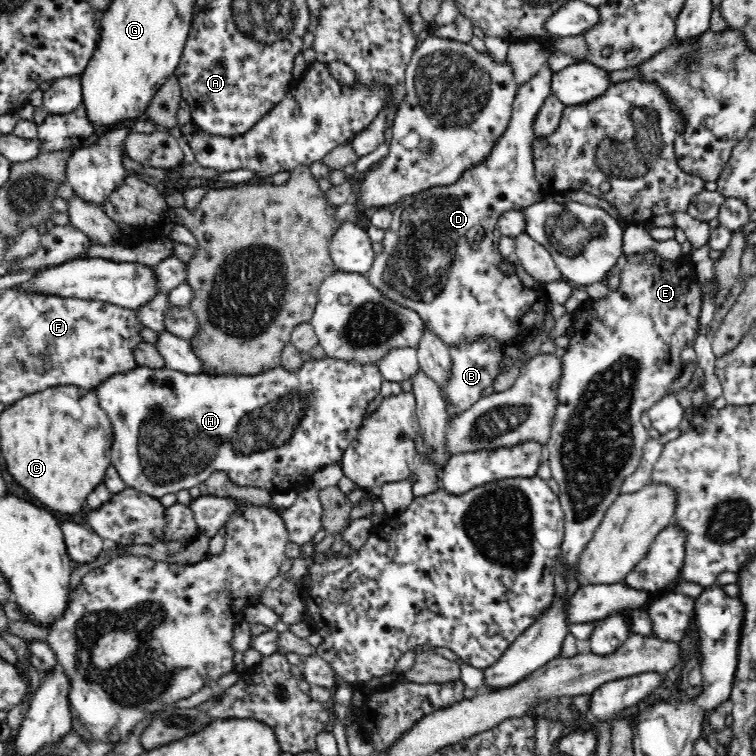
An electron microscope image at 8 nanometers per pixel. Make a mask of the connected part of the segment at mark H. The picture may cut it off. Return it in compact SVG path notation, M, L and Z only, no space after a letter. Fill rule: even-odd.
M328 355L322 358L301 361L297 369L285 369L282 365L270 370L263 370L255 375L219 374L205 375L204 373L186 374L177 370L166 368L152 368L136 365L127 371L108 375L93 386L100 408L109 416L113 428L113 441L111 447L111 463L116 467L118 474L124 479L124 484L138 492L147 494L152 498L160 498L164 494L176 493L182 488L188 490L198 486L206 480L214 469L228 473L228 477L237 485L258 486L276 492L298 491L301 487L310 485L312 476L325 466L339 463L344 452L352 445L352 440L358 432L370 402L380 394L383 381L378 363L360 363L346 361L341 358L332 358Z

